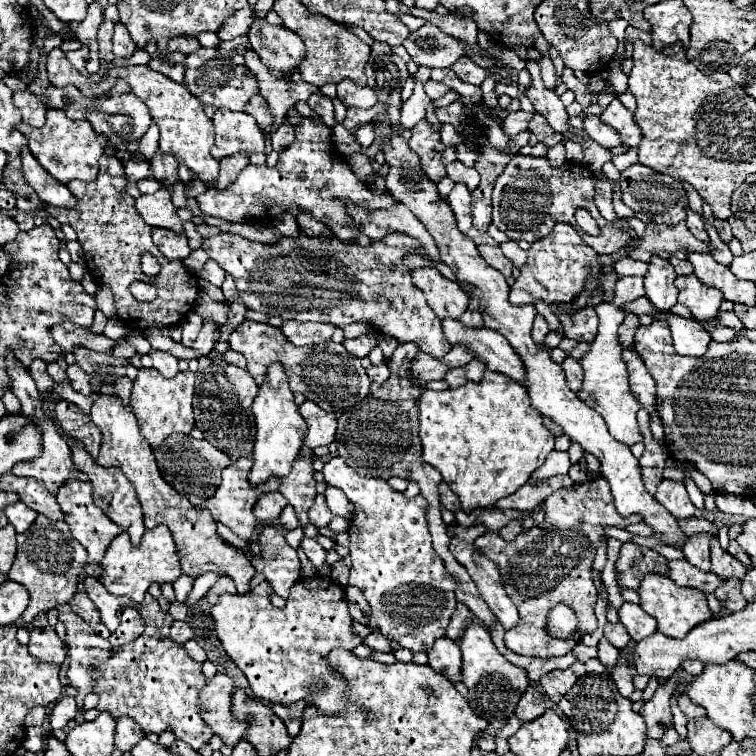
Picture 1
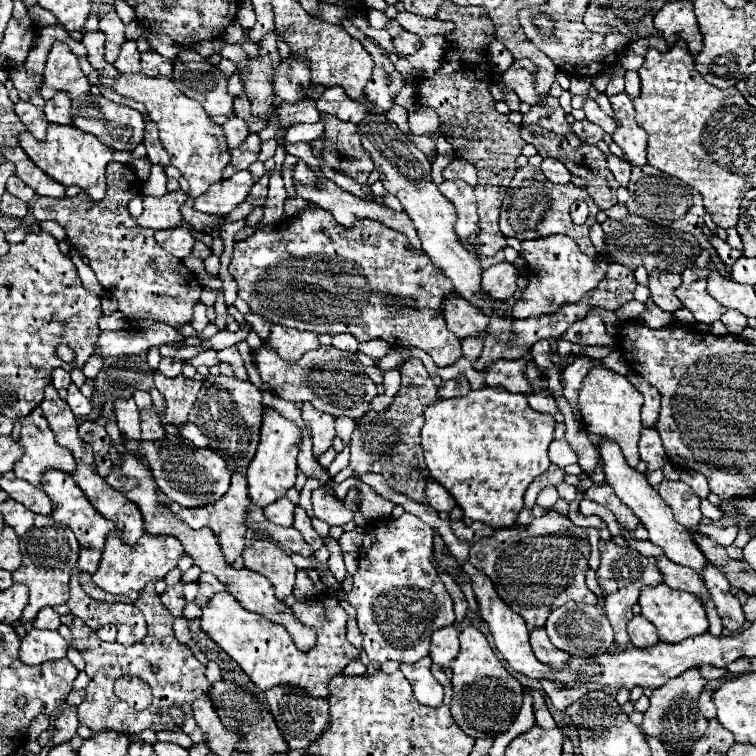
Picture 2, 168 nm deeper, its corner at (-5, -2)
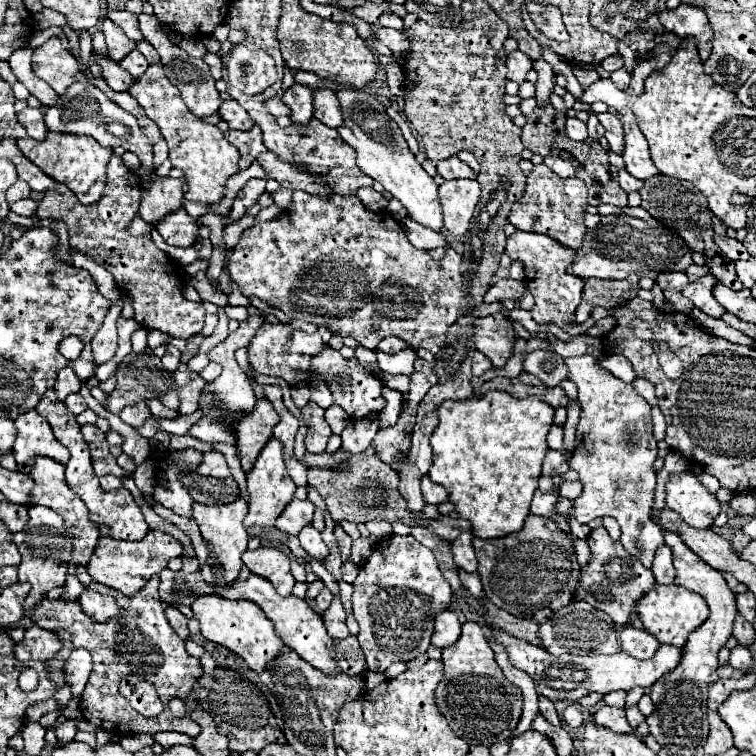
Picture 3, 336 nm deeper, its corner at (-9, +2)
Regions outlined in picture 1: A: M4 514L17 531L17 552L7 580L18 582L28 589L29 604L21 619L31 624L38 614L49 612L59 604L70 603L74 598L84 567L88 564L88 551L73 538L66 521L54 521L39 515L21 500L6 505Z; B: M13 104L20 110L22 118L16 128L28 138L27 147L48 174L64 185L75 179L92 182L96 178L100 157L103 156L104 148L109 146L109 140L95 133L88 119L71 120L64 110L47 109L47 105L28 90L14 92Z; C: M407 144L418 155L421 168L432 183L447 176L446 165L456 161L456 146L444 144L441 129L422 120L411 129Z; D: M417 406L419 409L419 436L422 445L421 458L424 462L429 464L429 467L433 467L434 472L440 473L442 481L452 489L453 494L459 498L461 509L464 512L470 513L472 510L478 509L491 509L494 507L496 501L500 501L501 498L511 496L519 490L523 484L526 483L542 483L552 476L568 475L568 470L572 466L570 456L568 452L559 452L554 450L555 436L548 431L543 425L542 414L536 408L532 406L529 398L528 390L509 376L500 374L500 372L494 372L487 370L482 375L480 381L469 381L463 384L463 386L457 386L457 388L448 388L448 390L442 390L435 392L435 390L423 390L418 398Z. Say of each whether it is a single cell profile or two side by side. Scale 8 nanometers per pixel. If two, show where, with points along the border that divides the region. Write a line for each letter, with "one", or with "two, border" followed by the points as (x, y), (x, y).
A: two, border (39, 515), (25, 530), (17, 533)
B: two, border (47, 109), (44, 122), (39, 127), (22, 121)
C: one
D: two, border (553, 449), (529, 476), (529, 482)

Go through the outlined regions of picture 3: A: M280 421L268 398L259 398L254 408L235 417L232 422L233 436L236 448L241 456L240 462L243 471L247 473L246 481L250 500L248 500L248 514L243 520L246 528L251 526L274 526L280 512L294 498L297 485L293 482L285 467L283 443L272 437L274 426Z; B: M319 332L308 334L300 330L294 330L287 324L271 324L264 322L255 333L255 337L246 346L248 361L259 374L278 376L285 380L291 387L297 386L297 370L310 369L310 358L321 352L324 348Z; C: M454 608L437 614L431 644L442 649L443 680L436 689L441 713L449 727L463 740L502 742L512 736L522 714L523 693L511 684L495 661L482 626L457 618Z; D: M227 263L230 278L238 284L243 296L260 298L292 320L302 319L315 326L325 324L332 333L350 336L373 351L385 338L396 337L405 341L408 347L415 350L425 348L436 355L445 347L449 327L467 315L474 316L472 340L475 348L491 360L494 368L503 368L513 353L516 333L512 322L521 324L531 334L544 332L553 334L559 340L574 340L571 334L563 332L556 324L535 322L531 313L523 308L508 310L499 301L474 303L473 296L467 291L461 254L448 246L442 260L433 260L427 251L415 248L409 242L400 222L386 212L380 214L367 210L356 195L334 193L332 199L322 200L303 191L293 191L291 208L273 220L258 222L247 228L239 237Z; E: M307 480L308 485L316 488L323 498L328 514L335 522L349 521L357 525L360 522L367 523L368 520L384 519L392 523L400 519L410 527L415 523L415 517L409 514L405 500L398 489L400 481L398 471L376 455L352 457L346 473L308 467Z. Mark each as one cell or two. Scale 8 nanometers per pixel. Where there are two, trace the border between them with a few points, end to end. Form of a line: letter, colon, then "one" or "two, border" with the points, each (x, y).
A: two, border (272, 437), (261, 448), (248, 473)
B: one
C: two, border (463, 620), (460, 635), (456, 641), (441, 648)
D: two, border (474, 317), (501, 312), (511, 322)
E: one

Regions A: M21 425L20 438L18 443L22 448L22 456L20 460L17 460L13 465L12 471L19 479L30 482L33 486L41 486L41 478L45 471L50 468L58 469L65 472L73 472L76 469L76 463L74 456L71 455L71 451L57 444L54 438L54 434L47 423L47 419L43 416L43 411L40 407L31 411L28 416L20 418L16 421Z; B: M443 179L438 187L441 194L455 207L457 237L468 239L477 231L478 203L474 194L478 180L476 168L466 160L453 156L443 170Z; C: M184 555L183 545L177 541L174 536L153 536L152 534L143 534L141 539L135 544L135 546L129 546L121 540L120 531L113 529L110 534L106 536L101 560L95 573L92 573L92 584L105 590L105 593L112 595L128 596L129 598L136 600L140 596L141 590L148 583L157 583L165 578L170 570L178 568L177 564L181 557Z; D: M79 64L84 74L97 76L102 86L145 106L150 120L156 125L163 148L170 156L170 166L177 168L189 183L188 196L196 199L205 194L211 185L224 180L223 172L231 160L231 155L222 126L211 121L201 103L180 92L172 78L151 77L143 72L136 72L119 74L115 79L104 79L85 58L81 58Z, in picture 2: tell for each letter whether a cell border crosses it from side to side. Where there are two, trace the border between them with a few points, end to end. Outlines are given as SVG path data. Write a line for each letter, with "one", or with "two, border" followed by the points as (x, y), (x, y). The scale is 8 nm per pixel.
A: one
B: two, border (444, 180), (463, 179), (474, 187)
C: one
D: one

